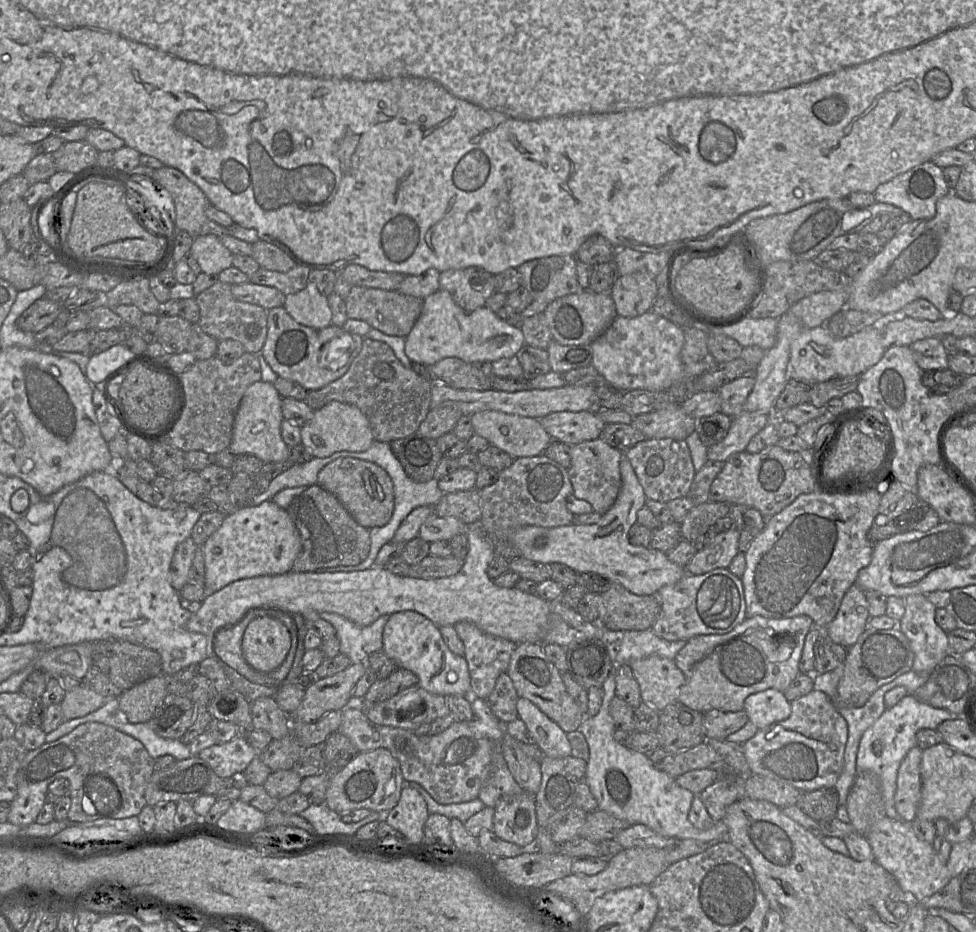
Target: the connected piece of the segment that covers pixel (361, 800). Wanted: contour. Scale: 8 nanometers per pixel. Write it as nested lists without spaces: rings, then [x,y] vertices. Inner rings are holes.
[[[377,748],[359,752],[341,770],[332,773],[325,803],[339,814],[361,808],[386,813],[397,805],[404,786],[405,779],[397,758],[388,749]]]

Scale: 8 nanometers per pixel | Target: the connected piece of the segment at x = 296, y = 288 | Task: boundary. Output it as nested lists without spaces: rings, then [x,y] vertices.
[[[297,266],[293,270],[283,273],[260,267],[249,281],[258,285],[275,287],[285,296],[300,292],[309,283],[308,275],[311,270]]]

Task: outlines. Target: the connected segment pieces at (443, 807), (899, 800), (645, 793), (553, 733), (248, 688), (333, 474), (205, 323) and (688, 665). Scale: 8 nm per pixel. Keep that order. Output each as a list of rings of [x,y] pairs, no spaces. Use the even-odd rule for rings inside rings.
[[[406,781],[406,784],[416,789],[423,796],[427,803],[429,814],[443,814],[450,819],[457,818],[461,822],[465,823],[471,816],[485,807],[484,803],[478,797],[467,802],[441,804],[437,802],[419,783]]]
[[[918,746],[910,749],[902,760],[897,773],[894,806],[901,820],[908,824],[916,818],[921,799],[922,751]]]
[[[612,668],[603,683],[603,700],[599,712],[595,716],[585,716],[578,728],[589,747],[586,779],[597,800],[598,809],[626,821],[629,825],[644,824],[667,838],[694,839],[707,843],[727,838],[728,828],[722,820],[715,822],[707,830],[694,827],[688,814],[695,795],[680,787],[675,778],[654,767],[646,754],[634,751],[614,739],[615,726],[609,706],[616,696],[616,670]]]
[[[519,697],[516,705],[518,717],[525,723],[534,743],[538,745],[545,756],[561,758],[571,755],[571,746],[567,738],[567,733],[557,723],[526,698]]]
[[[255,608],[236,624],[220,629],[213,636],[213,655],[221,662],[230,682],[231,689],[240,692],[250,702],[260,697],[275,697],[278,688],[285,682],[291,670],[298,643],[298,629],[293,621],[278,609],[275,608]],[[257,617],[272,617],[280,620],[288,629],[291,636],[291,647],[285,661],[275,670],[270,672],[260,672],[252,668],[244,659],[242,654],[242,638],[248,624]]]
[[[351,457],[337,458],[319,471],[317,484],[334,494],[352,518],[367,529],[384,526],[393,515],[393,482],[388,473],[373,462]]]
[[[218,281],[195,296],[199,306],[199,329],[217,341],[235,340],[240,342],[245,351],[261,355],[268,331],[268,312],[263,307],[236,300],[232,295],[232,286]]]
[[[755,615],[726,634],[690,638],[674,659],[685,675],[678,701],[702,713],[712,709],[738,712],[744,710],[745,699],[750,694],[770,688],[785,692],[800,673],[805,638],[813,627],[814,621],[806,615],[782,619]],[[763,628],[773,629],[780,638],[769,637]],[[750,629],[760,629],[760,632],[749,633]]]

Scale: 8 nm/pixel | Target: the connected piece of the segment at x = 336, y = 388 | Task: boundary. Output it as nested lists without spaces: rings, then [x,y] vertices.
[[[363,338],[361,351],[347,372],[320,389],[308,391],[306,403],[314,411],[331,401],[355,405],[367,417],[376,441],[389,443],[417,432],[430,411],[432,382],[407,369],[385,342]]]

